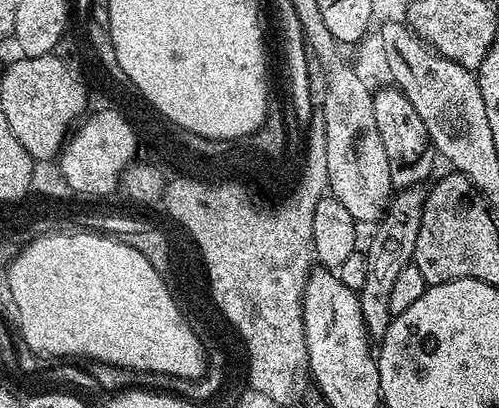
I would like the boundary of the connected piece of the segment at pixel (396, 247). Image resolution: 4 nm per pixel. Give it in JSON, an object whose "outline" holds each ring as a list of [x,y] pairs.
{"outline":[[[421,188],[397,190],[391,196],[386,212],[382,214],[382,220],[377,222],[375,229],[378,230],[375,231],[370,246],[365,246],[368,276],[366,276],[364,287],[358,293],[358,302],[366,324],[366,332],[371,338],[381,339],[390,326],[392,314],[388,307],[388,295],[392,293],[392,286],[396,283],[400,271],[414,260],[416,231],[420,229],[420,215],[425,201],[426,193]]]}

